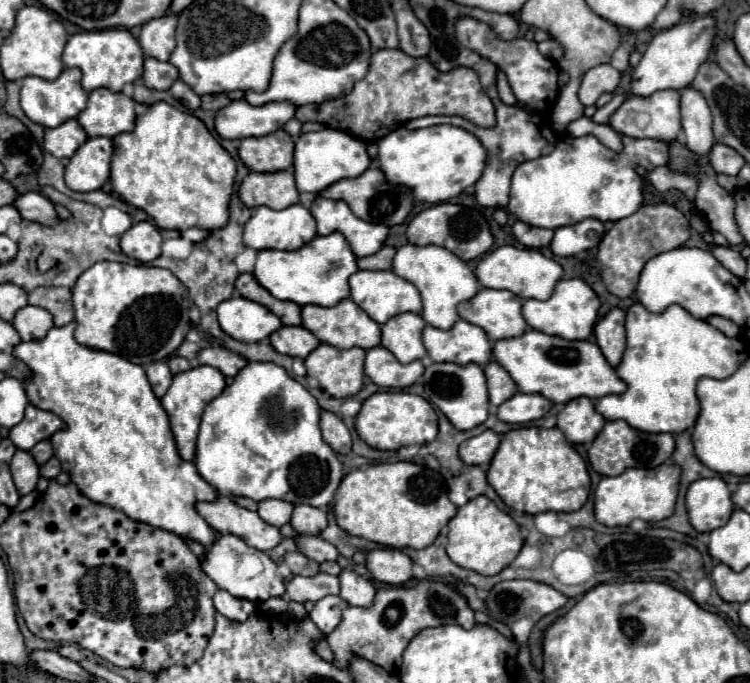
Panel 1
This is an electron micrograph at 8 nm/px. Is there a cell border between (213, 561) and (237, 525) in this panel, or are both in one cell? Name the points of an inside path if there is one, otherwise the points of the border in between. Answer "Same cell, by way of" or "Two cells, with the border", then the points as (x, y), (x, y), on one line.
Two cells, with the border (217, 532), (237, 535), (246, 545), (267, 552)

